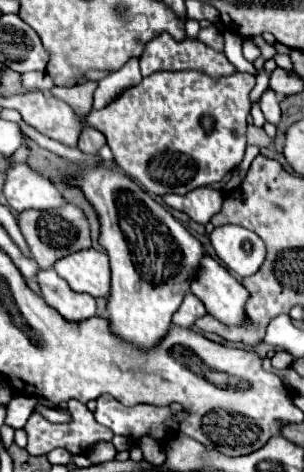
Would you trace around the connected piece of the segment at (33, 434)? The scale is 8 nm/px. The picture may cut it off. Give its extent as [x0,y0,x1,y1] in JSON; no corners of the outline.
[24,399,113,455]

